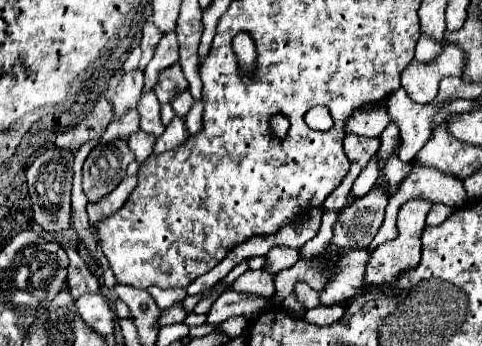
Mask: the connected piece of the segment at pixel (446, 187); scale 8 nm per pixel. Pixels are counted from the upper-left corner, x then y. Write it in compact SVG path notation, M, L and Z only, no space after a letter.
M412 162L412 166L414 166L412 174L400 184L398 192L390 196L390 202L388 202L388 208L386 208L384 224L382 224L382 228L378 230L378 234L374 236L374 242L370 244L370 252L374 252L380 244L390 242L390 240L394 240L394 238L398 236L398 228L396 228L398 210L400 210L406 202L410 202L410 200L420 198L420 200L428 200L428 202L432 202L432 204L446 204L446 206L452 206L452 208L460 208L460 206L466 204L466 190L464 190L464 186L462 186L462 182L460 182L458 178L452 178L452 176L448 176L448 174L442 174L440 170L422 166L422 164L418 164L418 162Z

